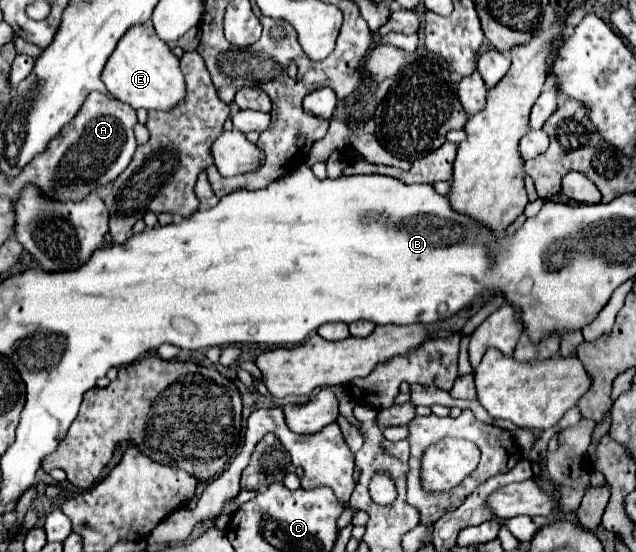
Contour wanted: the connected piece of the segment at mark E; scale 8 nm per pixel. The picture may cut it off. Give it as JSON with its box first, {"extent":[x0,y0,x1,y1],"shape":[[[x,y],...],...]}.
{"extent":[101,24,185,110],"shape":[[[149,24],[133,26],[125,32],[109,56],[101,80],[117,100],[133,106],[135,110],[171,110],[185,96],[185,82],[179,70],[179,60],[169,50],[169,46],[157,38],[153,26]]]}

